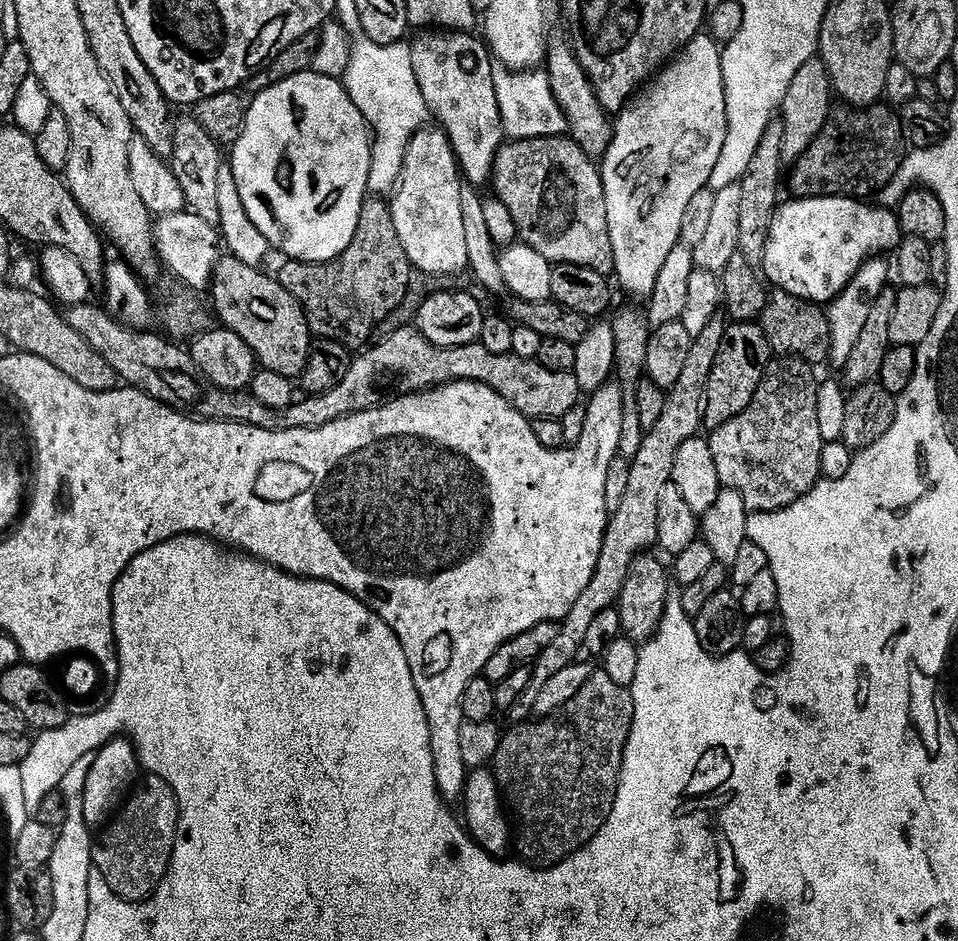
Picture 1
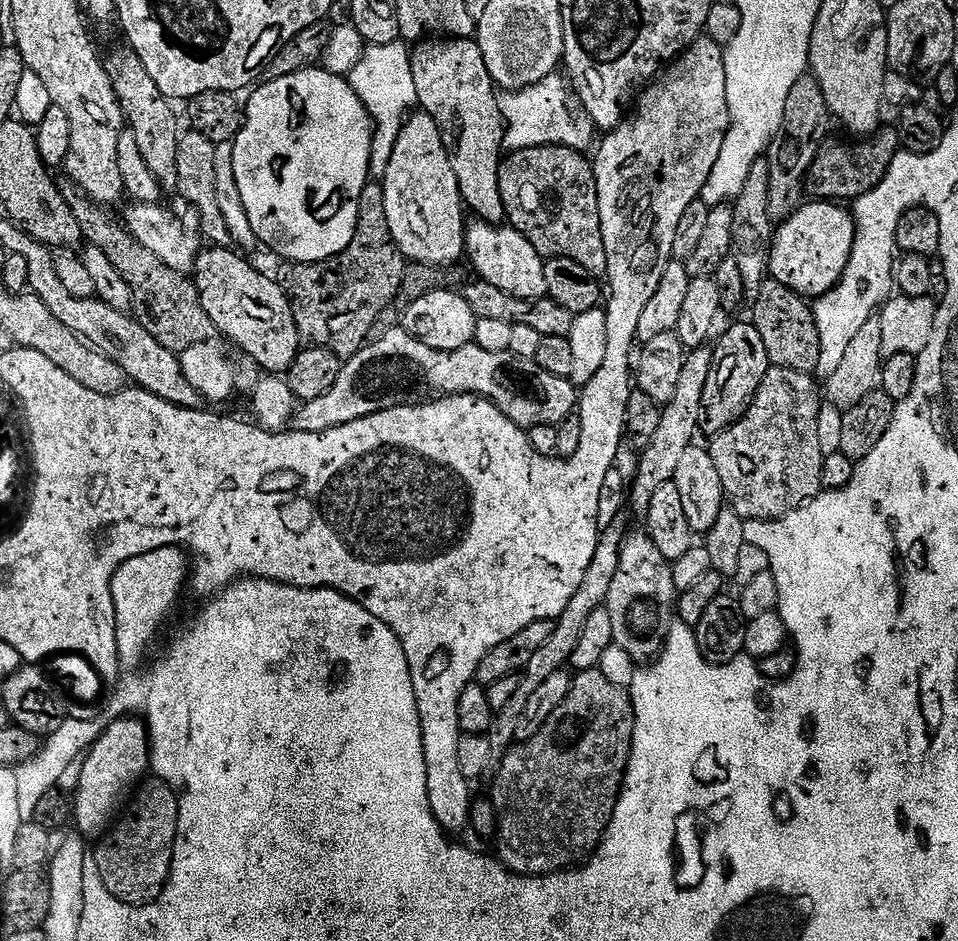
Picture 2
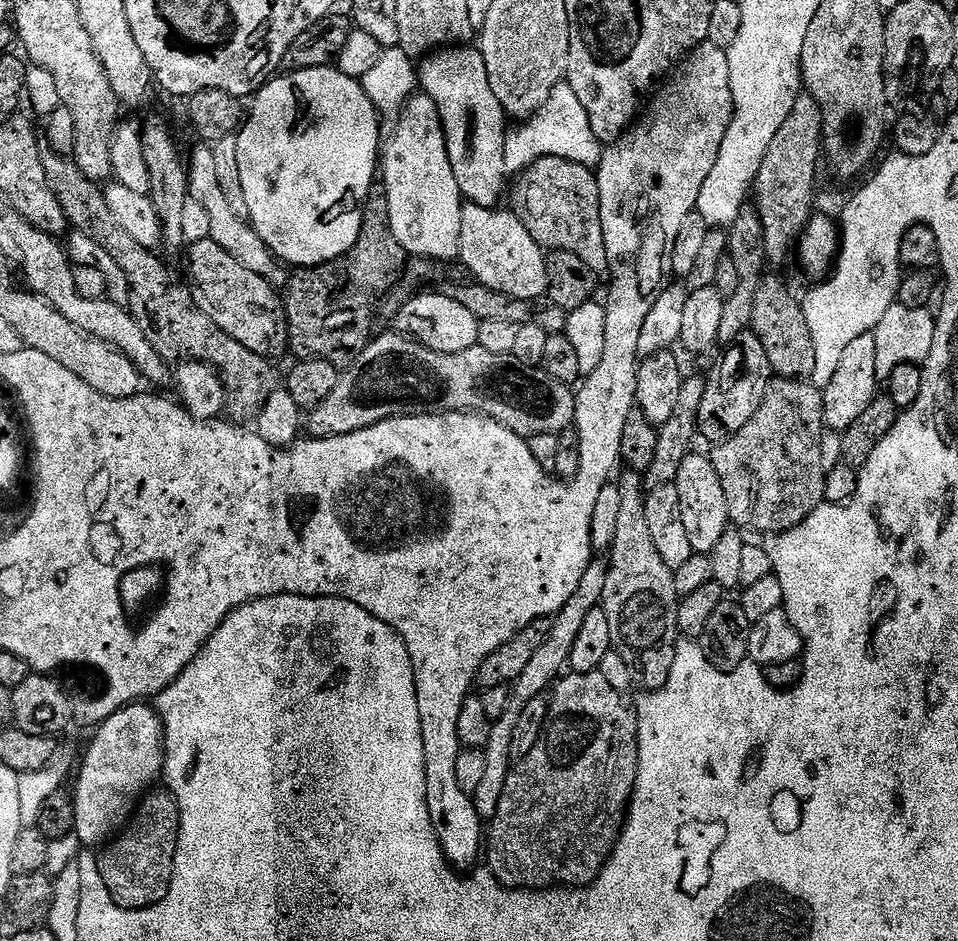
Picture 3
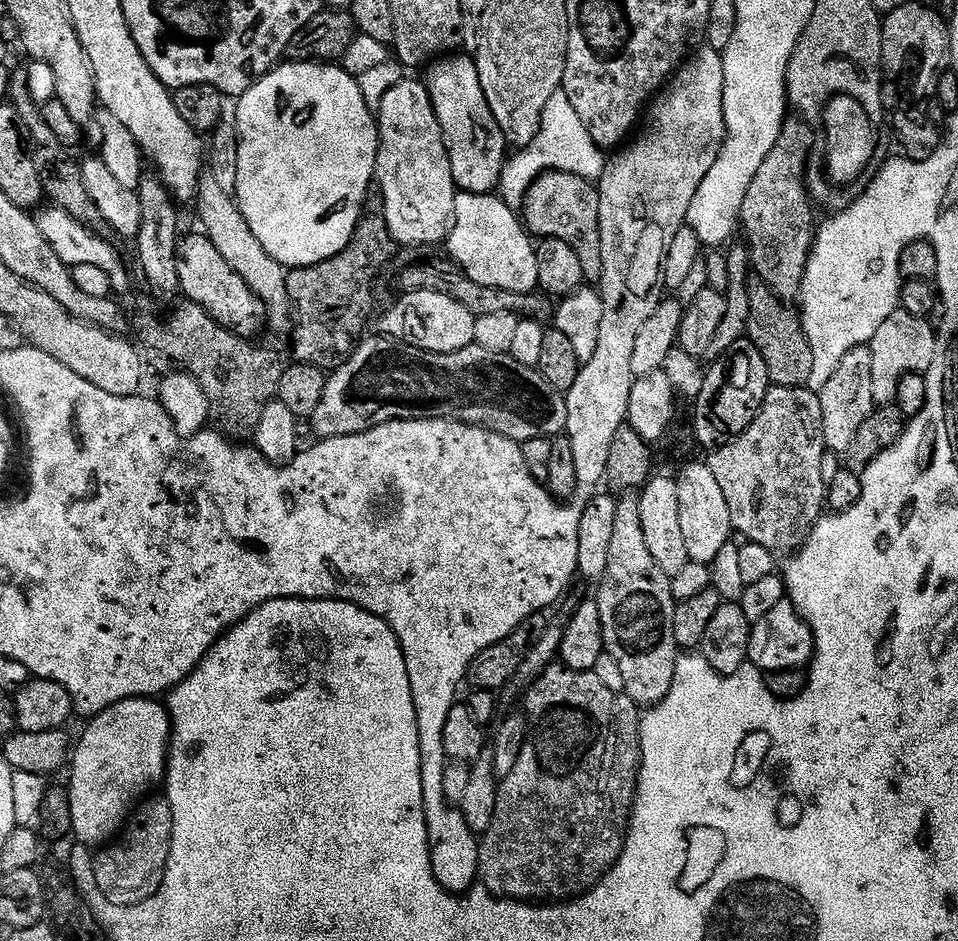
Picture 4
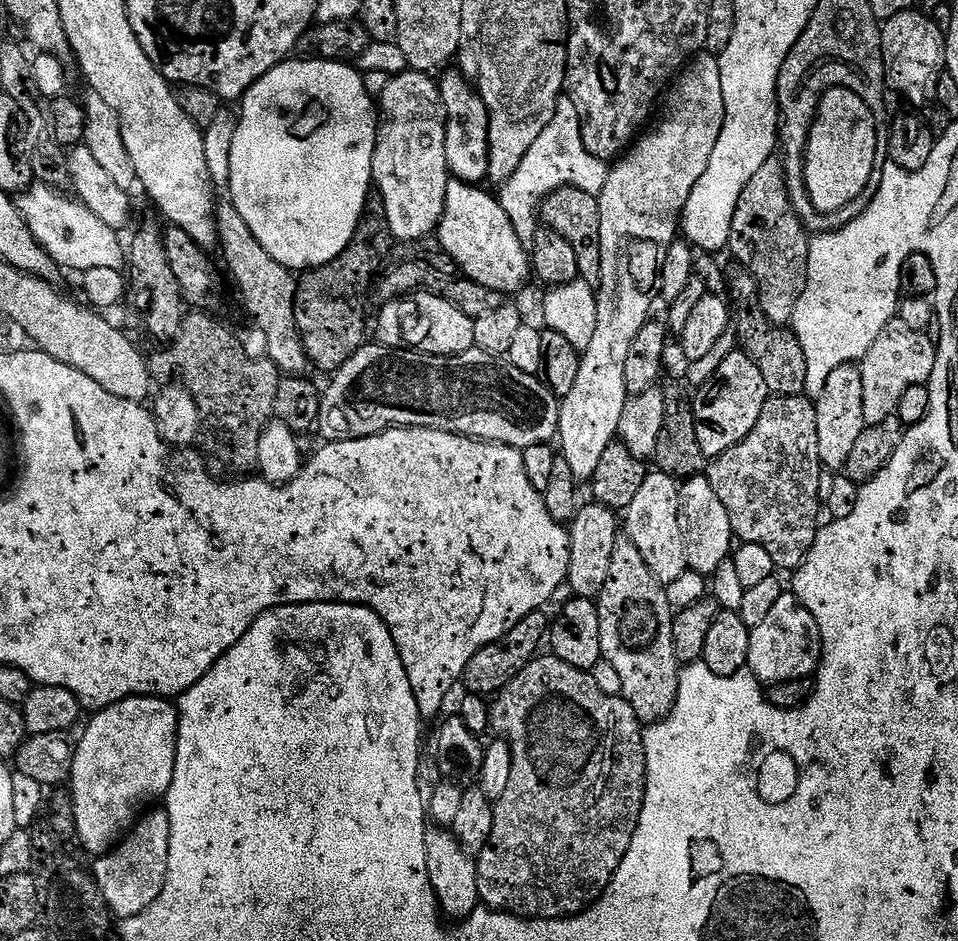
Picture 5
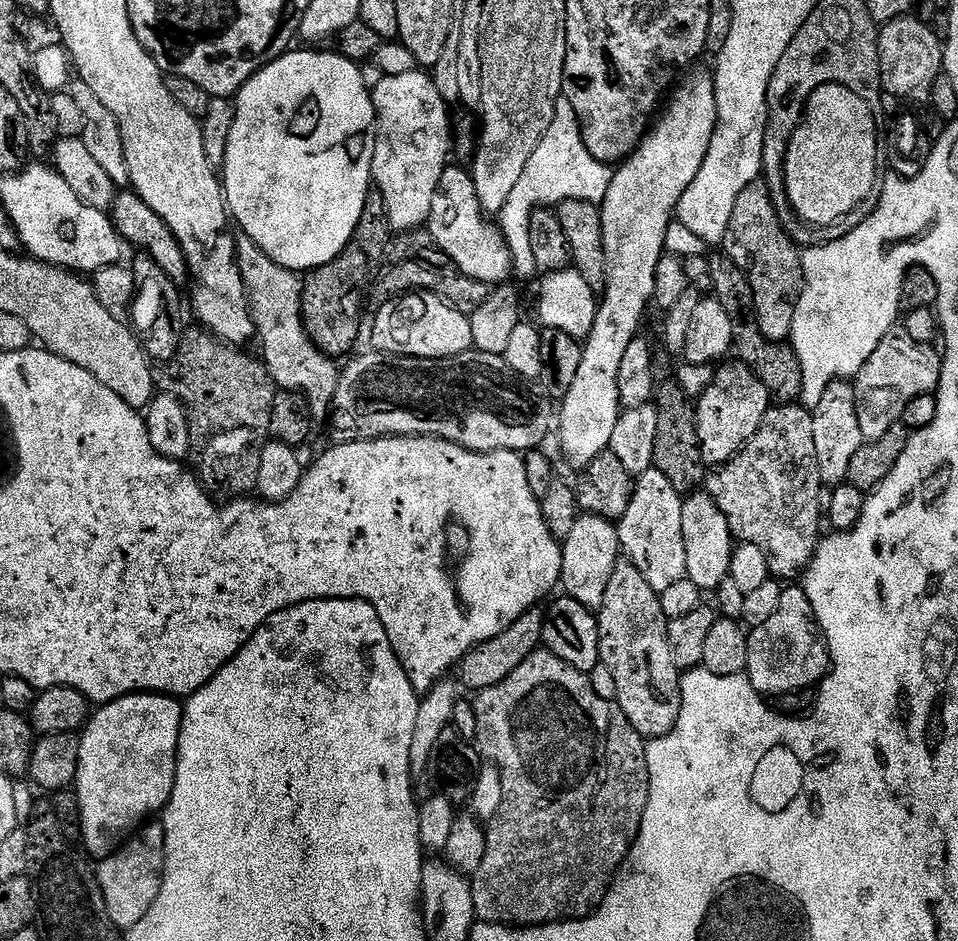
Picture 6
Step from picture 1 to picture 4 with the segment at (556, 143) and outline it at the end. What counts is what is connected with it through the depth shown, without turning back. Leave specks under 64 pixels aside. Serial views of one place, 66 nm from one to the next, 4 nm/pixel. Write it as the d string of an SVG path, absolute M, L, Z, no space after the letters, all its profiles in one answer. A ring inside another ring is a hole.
M543 172L531 186L524 198L522 220L533 237L566 242L578 254L582 262L585 281L589 285L599 285L602 278L602 242L600 241L600 190L593 181L578 178L578 174L565 172Z

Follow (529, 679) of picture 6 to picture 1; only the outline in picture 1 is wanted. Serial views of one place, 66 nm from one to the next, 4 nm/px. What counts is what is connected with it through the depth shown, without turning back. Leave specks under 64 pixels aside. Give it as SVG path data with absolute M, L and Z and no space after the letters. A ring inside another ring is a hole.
M596 670L586 686L582 686L582 690L578 690L566 706L535 722L509 727L501 735L494 775L511 815L520 819L520 837L517 840L515 837L514 848L520 851L521 861L532 866L557 864L590 843L594 834L602 830L618 794L620 771L633 718L631 691L618 686L618 682L611 680L602 670Z

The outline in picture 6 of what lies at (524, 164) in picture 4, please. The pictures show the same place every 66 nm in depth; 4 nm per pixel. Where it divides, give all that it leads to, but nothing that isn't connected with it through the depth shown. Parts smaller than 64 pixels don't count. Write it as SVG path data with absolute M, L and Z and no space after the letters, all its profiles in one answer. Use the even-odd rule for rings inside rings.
M561 98L556 104L550 130L542 134L542 142L538 142L538 150L530 154L530 162L526 162L526 170L522 170L522 178L518 178L518 186L514 186L510 198L506 198L506 206L502 206L498 213L498 227L510 250L515 279L535 281L538 276L538 261L528 252L528 227L533 212L545 206L558 206L567 200L581 200L599 206L606 198L606 190L610 190L612 174L609 165L598 162L598 158L586 150L574 106Z

